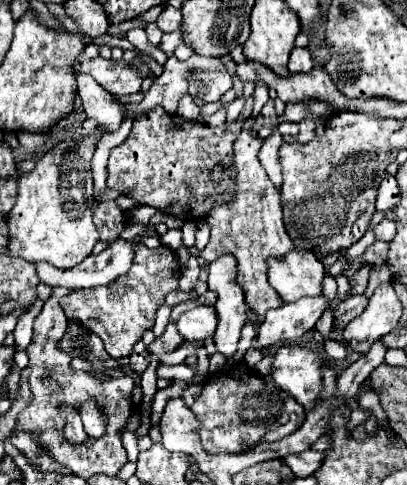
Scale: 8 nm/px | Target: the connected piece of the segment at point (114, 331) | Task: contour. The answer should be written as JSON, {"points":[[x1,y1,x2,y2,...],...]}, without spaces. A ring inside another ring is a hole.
{"points":[[135,242,135,260,127,274,119,276,109,286,73,290,63,298,63,310,67,316,75,316,75,320,87,324,87,328,103,340,107,354,119,360,129,356,133,344,155,324,155,310,165,302,165,296,171,290,179,288,179,276,181,266,171,248,159,246,149,250,143,242]]}

